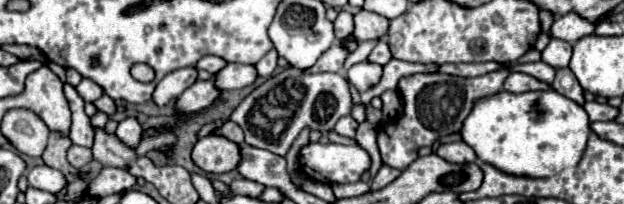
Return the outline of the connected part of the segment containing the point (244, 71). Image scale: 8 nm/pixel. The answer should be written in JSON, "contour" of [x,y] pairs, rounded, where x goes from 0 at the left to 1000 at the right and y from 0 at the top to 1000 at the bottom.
{"contour":[[[362,314],[353,353],[343,363],[343,422],[349,441],[391,431],[407,392],[410,392],[407,324],[391,324],[391,314]]]}

